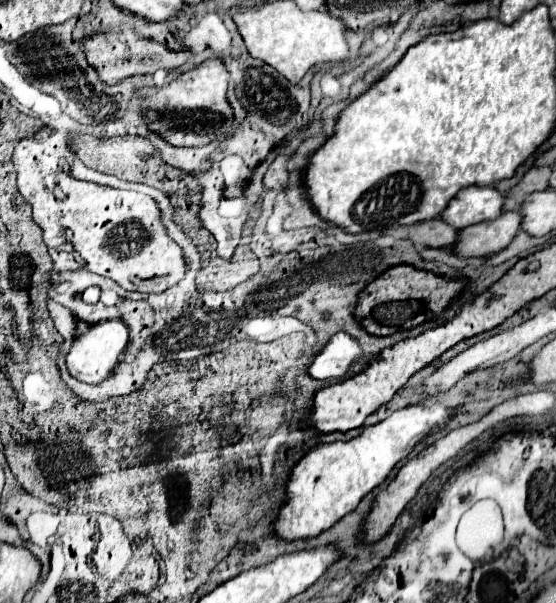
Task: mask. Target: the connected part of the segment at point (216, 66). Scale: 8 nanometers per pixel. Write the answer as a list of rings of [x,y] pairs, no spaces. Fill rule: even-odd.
[[[210,57],[194,71],[178,77],[168,87],[158,89],[146,101],[146,117],[152,131],[158,131],[176,147],[204,147],[216,139],[224,139],[228,129],[236,127],[234,111],[226,97],[230,73],[218,57]]]

